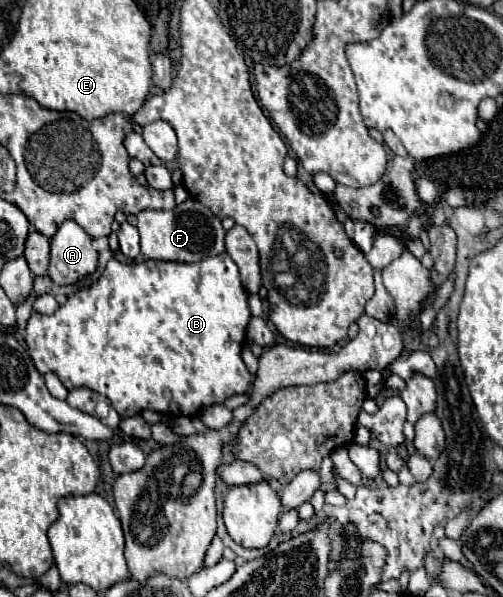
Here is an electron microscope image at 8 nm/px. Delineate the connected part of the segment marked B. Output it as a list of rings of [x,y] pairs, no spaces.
[[[225,252],[219,254],[219,256],[211,256],[207,260],[195,262],[195,264],[159,262],[159,260],[145,260],[141,264],[121,264],[119,260],[113,258],[113,260],[109,260],[107,268],[103,270],[101,278],[95,284],[71,294],[67,304],[59,306],[59,310],[53,316],[45,316],[45,314],[35,312],[29,320],[29,324],[27,324],[25,342],[29,344],[31,358],[33,358],[37,370],[41,374],[53,370],[53,372],[59,374],[59,378],[61,378],[61,382],[65,384],[67,390],[75,388],[75,386],[85,386],[85,388],[91,388],[91,390],[107,396],[121,418],[135,416],[141,410],[153,410],[153,412],[171,414],[171,416],[197,416],[203,408],[207,408],[211,404],[223,404],[229,392],[233,396],[233,394],[245,394],[249,390],[251,374],[241,360],[245,330],[247,330],[247,324],[249,324],[249,318],[251,318],[247,298],[249,298],[249,294],[239,280],[239,268]]]

